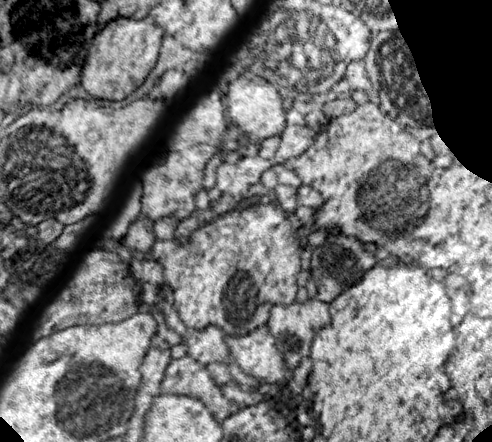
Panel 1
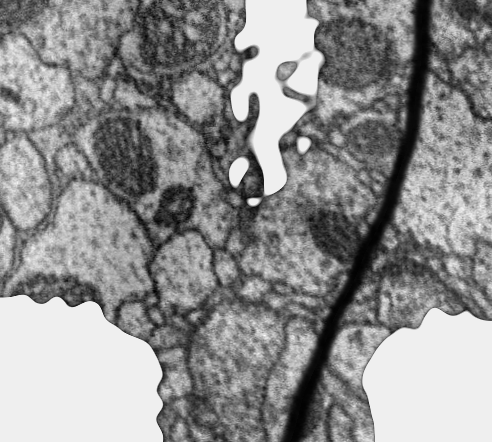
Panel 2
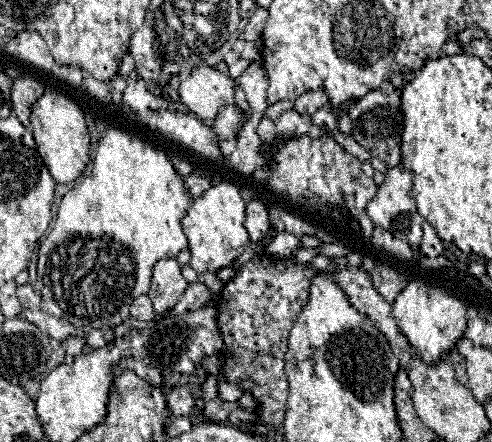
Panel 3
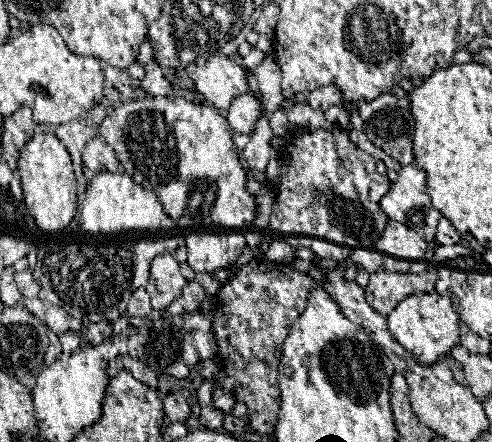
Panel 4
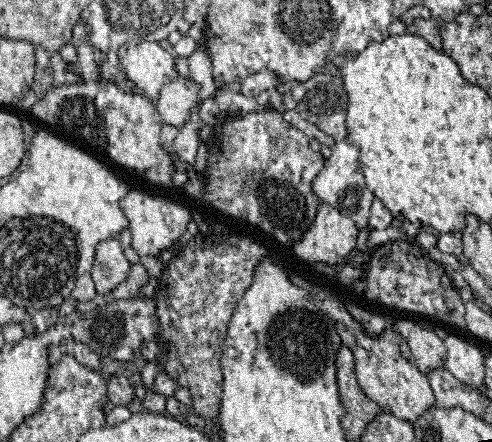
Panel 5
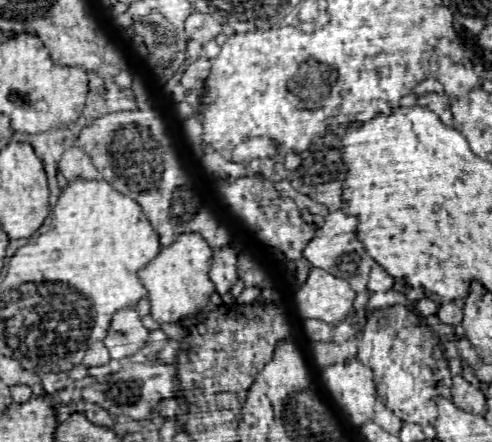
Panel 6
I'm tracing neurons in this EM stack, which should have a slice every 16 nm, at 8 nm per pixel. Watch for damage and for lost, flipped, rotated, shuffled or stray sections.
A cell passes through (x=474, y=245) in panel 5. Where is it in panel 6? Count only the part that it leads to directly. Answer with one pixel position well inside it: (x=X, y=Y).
(x=485, y=328)

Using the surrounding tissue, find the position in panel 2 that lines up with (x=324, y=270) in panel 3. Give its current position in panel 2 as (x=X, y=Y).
(x=298, y=316)

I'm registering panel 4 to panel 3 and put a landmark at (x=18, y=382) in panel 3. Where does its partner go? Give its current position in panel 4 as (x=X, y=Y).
(x=15, y=376)

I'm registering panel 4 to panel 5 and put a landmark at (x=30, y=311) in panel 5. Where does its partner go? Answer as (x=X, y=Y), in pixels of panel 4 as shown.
(x=86, y=323)

